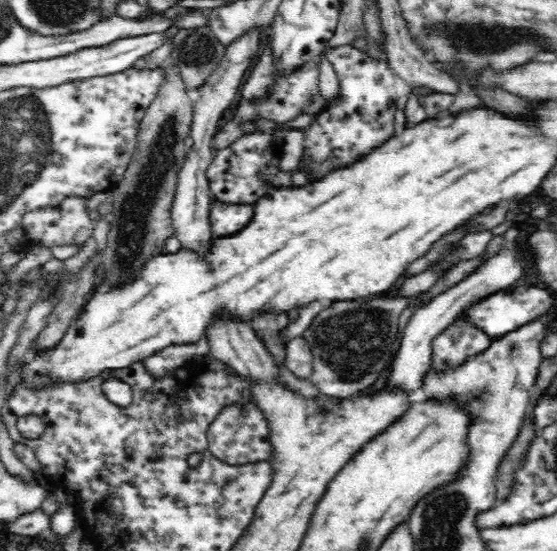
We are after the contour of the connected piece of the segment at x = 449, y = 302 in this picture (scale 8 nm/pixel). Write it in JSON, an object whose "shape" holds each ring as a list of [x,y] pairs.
{"shape":[[[508,229],[506,231],[506,245],[500,251],[500,255],[488,259],[486,263],[483,263],[457,285],[414,311],[404,329],[398,352],[390,365],[390,372],[385,384],[390,384],[388,388],[391,388],[394,384],[400,384],[408,393],[414,393],[414,391],[421,389],[421,377],[429,368],[432,357],[433,338],[444,331],[456,317],[459,317],[459,313],[474,300],[492,295],[492,293],[504,289],[504,285],[512,285],[514,281],[524,279],[522,275],[524,275],[526,269],[522,265],[524,259],[522,259],[522,253],[518,251],[516,237],[518,237],[518,231]]]}

